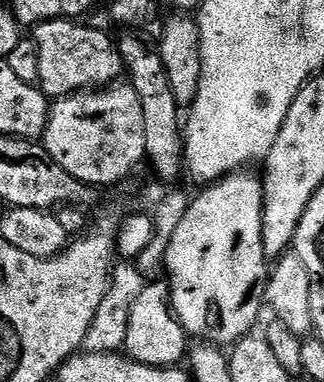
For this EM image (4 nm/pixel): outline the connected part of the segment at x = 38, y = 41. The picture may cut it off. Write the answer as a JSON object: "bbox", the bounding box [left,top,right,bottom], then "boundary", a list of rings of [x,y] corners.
{"bbox":[30,20,125,98],"boundary":[[[50,20],[33,27],[30,38],[38,50],[38,87],[49,98],[102,88],[125,75],[117,41],[100,28],[87,28],[84,22],[76,20]]]}

